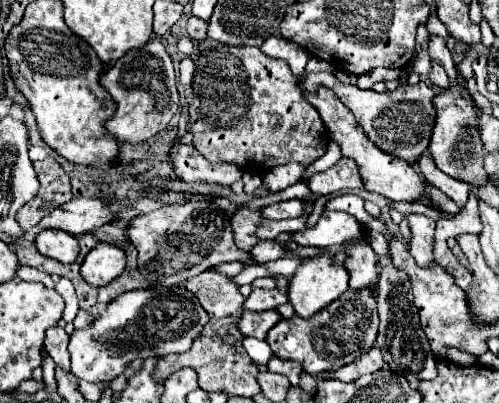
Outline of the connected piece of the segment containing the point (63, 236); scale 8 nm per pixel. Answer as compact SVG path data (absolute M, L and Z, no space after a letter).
M41 230L35 240L39 252L47 258L55 258L63 264L71 264L79 256L79 242L75 236L63 230Z

